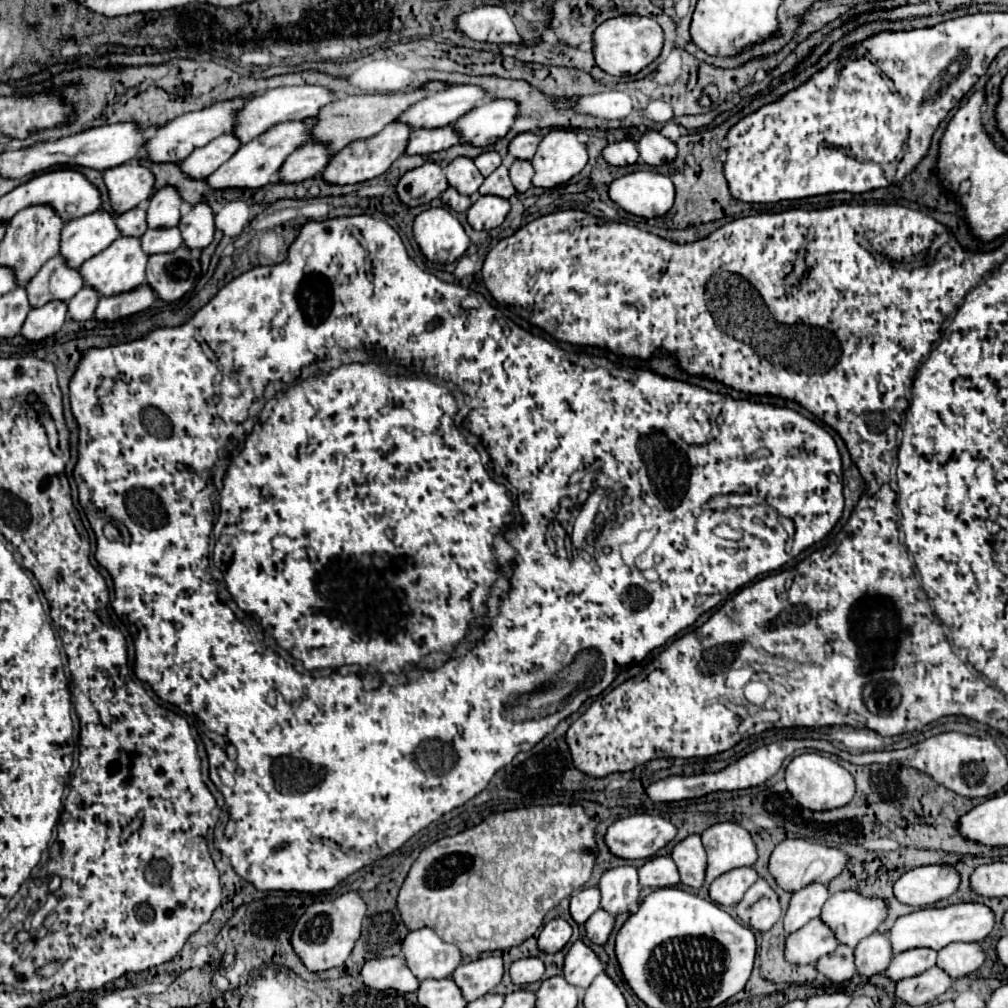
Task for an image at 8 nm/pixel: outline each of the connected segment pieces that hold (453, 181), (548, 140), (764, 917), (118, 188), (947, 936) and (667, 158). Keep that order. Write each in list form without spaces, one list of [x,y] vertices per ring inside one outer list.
[[[455,158],[447,166],[447,182],[449,182],[449,186],[453,186],[463,196],[475,194],[479,190],[479,186],[483,184],[483,180],[485,178],[475,168],[471,158]]]
[[[551,130],[541,140],[531,164],[535,168],[533,186],[553,188],[557,184],[563,184],[563,182],[571,180],[575,174],[579,174],[585,168],[585,164],[587,164],[587,148],[585,148],[585,144],[581,144],[577,140],[577,134],[573,130]]]
[[[759,878],[743,896],[743,900],[737,904],[737,916],[739,920],[755,928],[759,932],[767,932],[773,928],[773,924],[781,916],[781,904],[773,888]]]
[[[139,162],[121,164],[103,172],[111,206],[117,214],[137,208],[153,194],[153,174]]]
[[[953,904],[947,908],[921,908],[907,916],[895,920],[893,928],[887,932],[893,954],[911,948],[933,948],[941,950],[951,942],[981,942],[995,926],[991,908],[983,904]]]
[[[649,130],[641,136],[639,140],[639,154],[641,160],[649,166],[661,166],[661,164],[671,164],[677,158],[677,146],[669,138],[661,136],[655,130]]]

